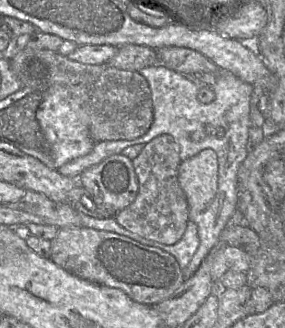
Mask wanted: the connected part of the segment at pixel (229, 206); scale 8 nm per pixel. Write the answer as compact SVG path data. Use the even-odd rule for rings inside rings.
M157 63L154 66L145 67L138 71L148 82L153 103L153 122L148 131L133 140L110 140L94 144L93 149L87 155L75 158L57 171L64 176L78 179L79 175L87 168L100 163L105 158L121 154L121 152L133 145L146 144L153 138L169 134L174 137L180 148L180 159L184 161L204 149L212 149L218 158L218 189L212 202L195 217L191 217L186 226L182 238L173 245L166 245L157 241L146 239L136 233L128 231L119 225L115 217L95 218L81 214L81 227L94 228L97 230L114 232L129 237L144 245L158 247L173 255L180 267L185 270L185 277L191 277L198 270L199 266L220 241L221 232L227 225L228 220L234 213L238 201L238 180L237 173L239 166L248 155L248 131L250 127L250 98L253 92L253 85L246 83L236 77L228 70L221 69L216 76L216 83L213 85L215 98L211 103L202 104L197 99L200 85L206 85L200 81L194 81L193 76L186 76L182 73L168 69ZM204 131L204 138L200 141L193 141L191 133Z

